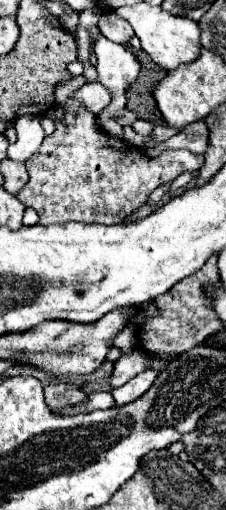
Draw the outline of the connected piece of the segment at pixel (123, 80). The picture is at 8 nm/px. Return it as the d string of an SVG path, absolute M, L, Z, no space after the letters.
M98 36L94 40L94 52L96 52L96 58L98 58L96 70L98 70L100 84L112 92L112 102L102 112L104 130L108 130L110 136L124 138L122 126L116 124L114 114L124 108L126 90L138 78L140 62L136 60L136 56L126 46L110 42L104 36Z

